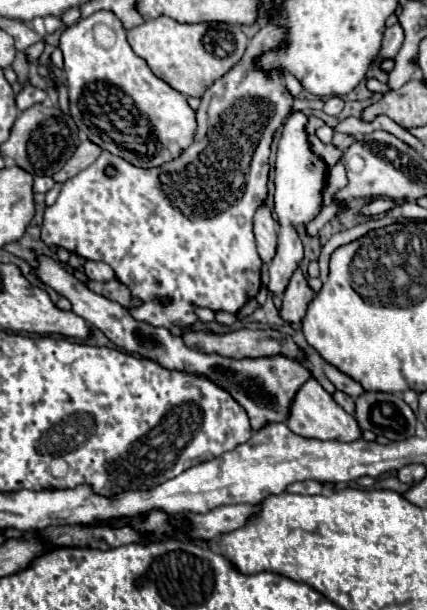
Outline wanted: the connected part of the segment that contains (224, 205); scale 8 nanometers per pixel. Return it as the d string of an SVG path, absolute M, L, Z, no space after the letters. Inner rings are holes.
M263 25L249 41L245 57L203 93L197 109L197 133L193 145L189 145L181 157L157 169L141 169L103 151L93 165L65 181L57 201L45 209L41 225L43 243L63 247L83 259L105 261L111 265L117 281L127 285L131 297L141 301L141 305L129 307L133 319L181 335L181 329L189 329L197 321L195 307L207 307L215 313L237 313L259 293L261 257L253 237L253 213L267 201L271 143L275 131L291 113L293 97L283 83L285 73L265 77L265 73L257 73L253 57L257 57L261 49L273 49L277 41L281 41L281 29ZM109 163L117 167L115 177L103 173Z

